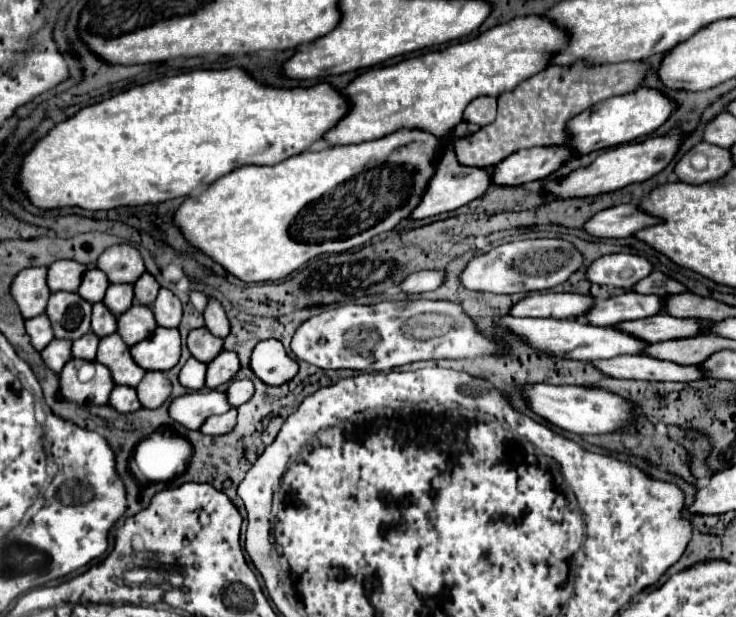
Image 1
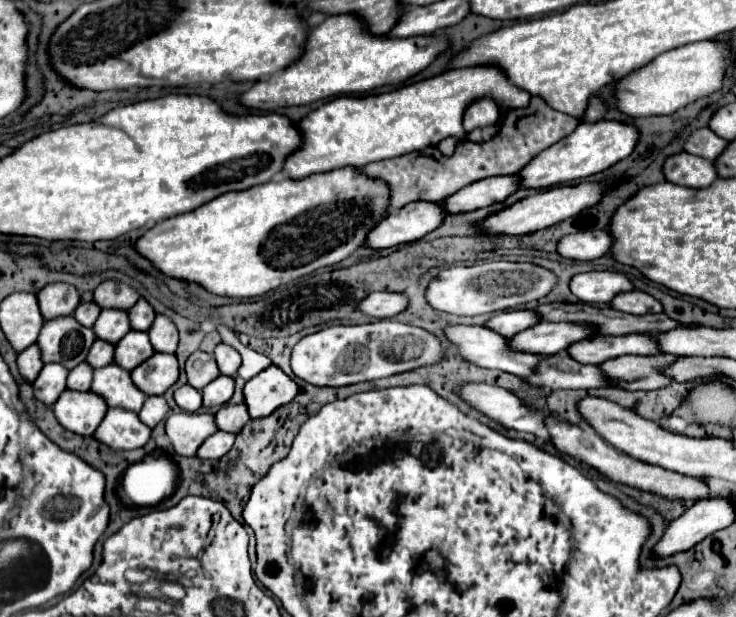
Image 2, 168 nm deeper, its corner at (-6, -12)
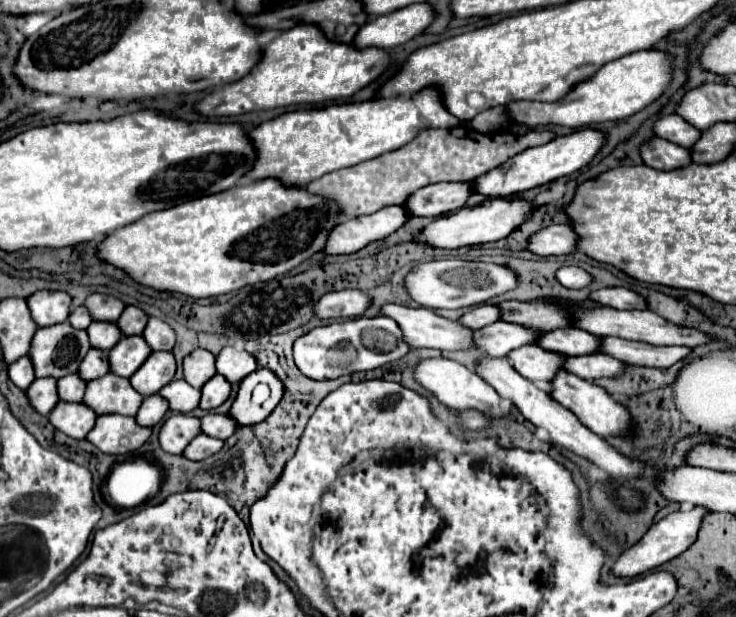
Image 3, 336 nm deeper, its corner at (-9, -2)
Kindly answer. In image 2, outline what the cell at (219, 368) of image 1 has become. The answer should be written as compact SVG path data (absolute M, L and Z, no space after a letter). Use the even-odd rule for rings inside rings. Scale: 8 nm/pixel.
M218 376L216 380L212 380L204 390L204 408L216 408L216 406L224 406L234 394L234 380L230 376Z

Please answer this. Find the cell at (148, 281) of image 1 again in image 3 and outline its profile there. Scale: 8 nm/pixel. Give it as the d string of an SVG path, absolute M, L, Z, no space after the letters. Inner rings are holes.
M127 306L123 310L123 314L119 316L117 324L119 324L119 328L121 328L121 332L125 336L133 336L133 334L141 334L143 332L147 320L149 320L149 316L147 316L145 310L141 310L137 306Z

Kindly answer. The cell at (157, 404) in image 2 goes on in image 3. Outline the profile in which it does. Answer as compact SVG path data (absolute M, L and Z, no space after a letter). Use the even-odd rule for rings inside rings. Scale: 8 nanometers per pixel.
M151 394L151 396L147 396L143 400L143 404L141 404L141 408L139 408L137 416L135 416L137 424L155 426L165 416L167 410L169 410L169 402L159 394Z

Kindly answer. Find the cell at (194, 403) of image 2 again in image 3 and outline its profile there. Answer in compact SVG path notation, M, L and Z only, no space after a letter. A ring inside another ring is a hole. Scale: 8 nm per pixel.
M173 380L169 382L163 390L159 390L159 394L169 400L169 408L181 414L187 414L191 410L195 410L199 406L201 400L201 390L191 388L185 380Z

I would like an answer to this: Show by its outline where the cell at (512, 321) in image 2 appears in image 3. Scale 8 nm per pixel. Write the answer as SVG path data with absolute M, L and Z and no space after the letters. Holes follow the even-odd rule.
M491 304L477 306L477 308L473 308L461 316L461 322L473 330L485 328L497 320L499 320L499 306L491 306Z

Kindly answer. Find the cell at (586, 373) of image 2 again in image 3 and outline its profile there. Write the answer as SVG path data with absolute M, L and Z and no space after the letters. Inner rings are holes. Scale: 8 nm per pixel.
M537 344L521 346L519 350L513 350L509 358L513 358L513 366L523 378L535 382L538 388L548 394L552 390L551 381L557 372L565 370L563 362L567 360L567 356L551 350L541 350Z

